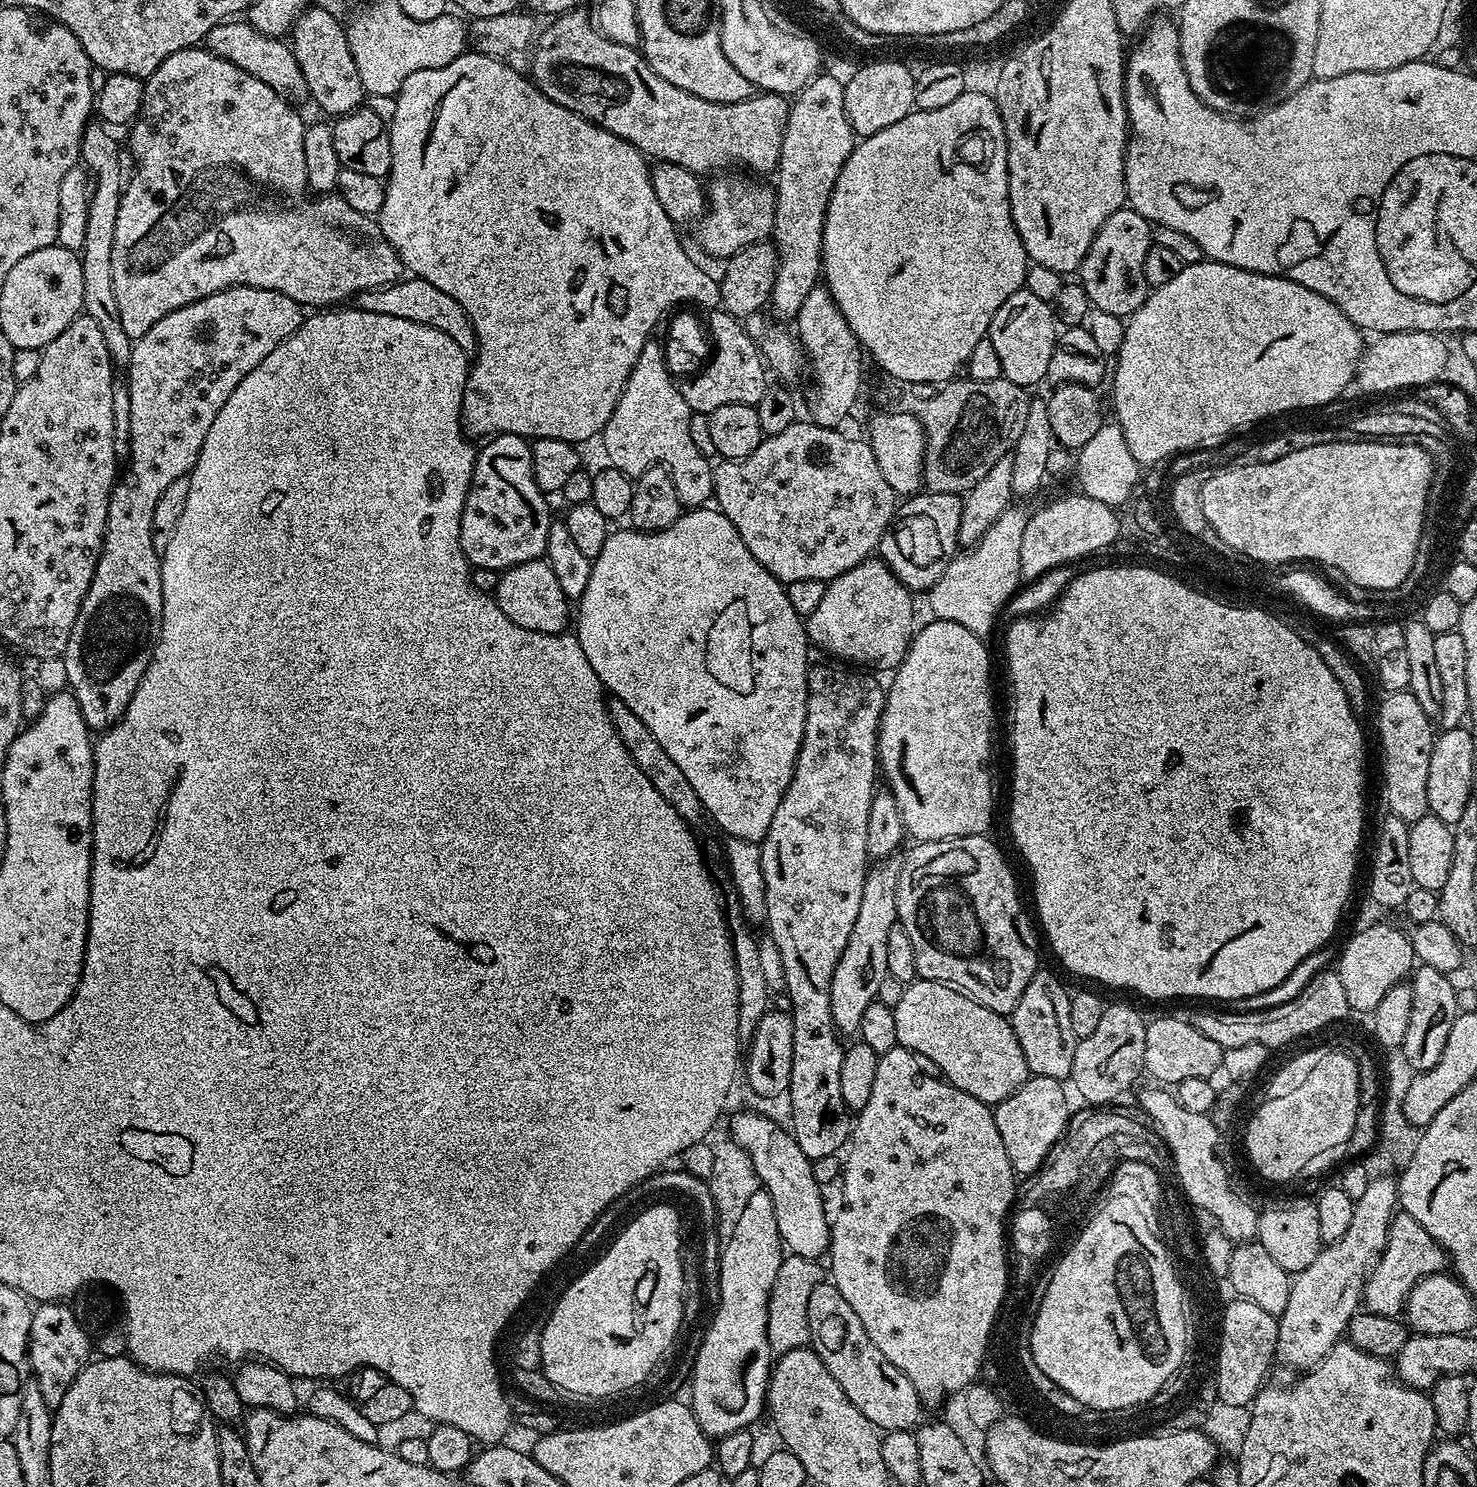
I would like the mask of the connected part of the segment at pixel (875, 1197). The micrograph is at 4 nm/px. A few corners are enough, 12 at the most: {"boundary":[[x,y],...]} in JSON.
{"boundary":[[879,1053],[831,1283],[925,1409],[985,1367],[1018,1177]]}

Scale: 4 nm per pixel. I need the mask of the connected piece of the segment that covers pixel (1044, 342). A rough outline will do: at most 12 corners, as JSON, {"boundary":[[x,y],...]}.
{"boundary":[[1026,287],[990,322],[1003,379],[1025,390],[1047,377],[1053,305]]}

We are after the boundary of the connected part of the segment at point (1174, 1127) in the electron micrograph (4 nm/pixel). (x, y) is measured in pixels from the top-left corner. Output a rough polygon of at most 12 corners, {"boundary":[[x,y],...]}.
{"boundary":[[1152,1086],[1140,1104],[1184,1196],[1233,1242],[1260,1212],[1232,1189],[1211,1115]]}

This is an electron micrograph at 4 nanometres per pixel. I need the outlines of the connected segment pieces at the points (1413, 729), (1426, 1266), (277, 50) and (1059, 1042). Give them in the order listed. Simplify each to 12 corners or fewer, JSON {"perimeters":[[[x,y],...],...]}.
{"perimeters":[[[1410,691],[1376,712],[1387,811],[1429,815],[1433,721]],[[1397,1211],[1364,1281],[1363,1307],[1399,1317],[1444,1248]],[[247,21],[210,30],[209,52],[233,62],[285,100],[309,97],[283,39]],[[1037,970],[1010,1014],[1029,1073],[1067,1081],[1069,989]]]}

